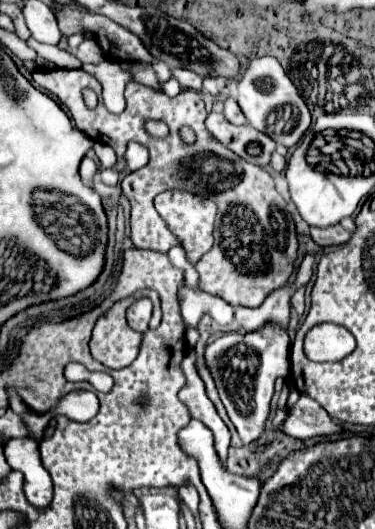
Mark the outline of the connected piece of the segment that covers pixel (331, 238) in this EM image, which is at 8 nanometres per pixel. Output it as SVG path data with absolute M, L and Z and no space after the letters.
M332 225L332 227L326 227L326 229L312 227L310 229L310 237L320 247L326 247L326 245L344 245L350 239L350 233L342 225Z

